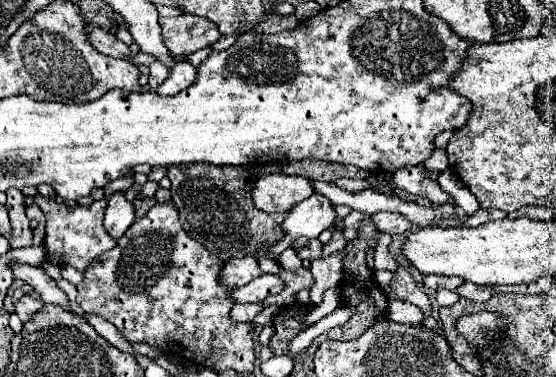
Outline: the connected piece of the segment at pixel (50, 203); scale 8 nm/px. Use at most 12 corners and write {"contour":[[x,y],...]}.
{"contour":[[36,195],[46,259],[86,271],[116,241],[106,199],[88,207]]}

